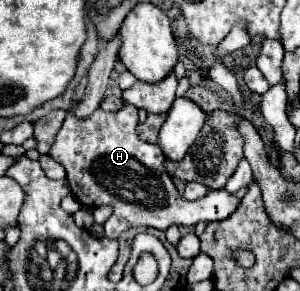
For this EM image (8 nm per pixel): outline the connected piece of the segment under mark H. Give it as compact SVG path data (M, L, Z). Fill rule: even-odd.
M128 103L116 113L106 113L98 107L84 119L68 113L54 137L54 143L50 145L50 157L66 167L72 195L78 197L82 205L114 207L110 219L104 223L104 235L108 239L118 239L124 231L140 225L164 231L172 223L178 223L182 227L196 225L200 221L220 221L238 207L238 199L224 189L210 191L208 197L202 197L198 201L186 201L184 197L180 197L172 177L164 167L164 153L158 145L140 139L136 125L138 109Z

